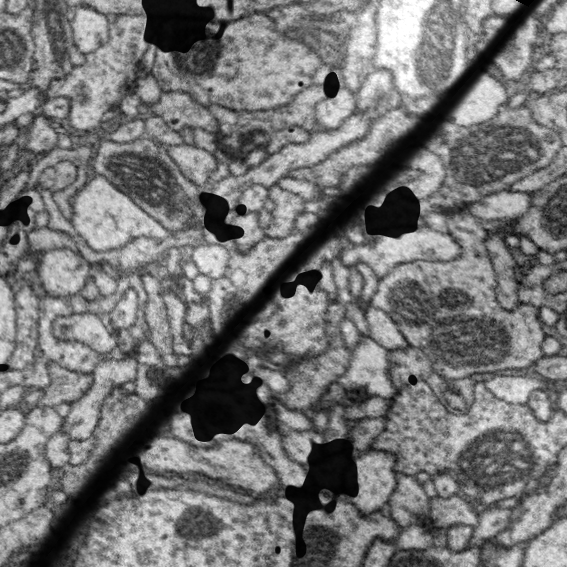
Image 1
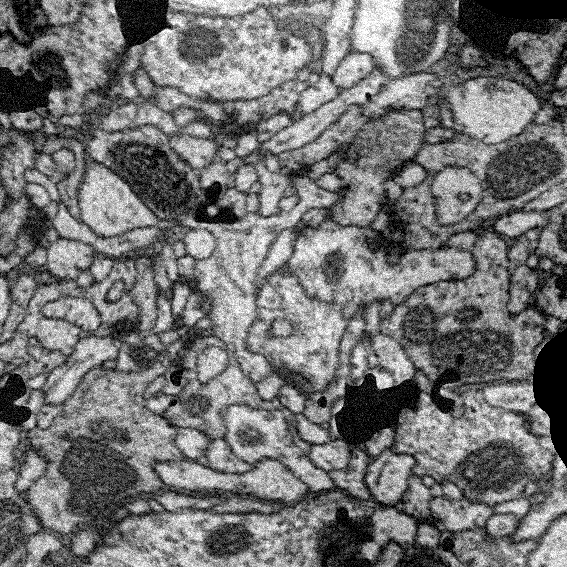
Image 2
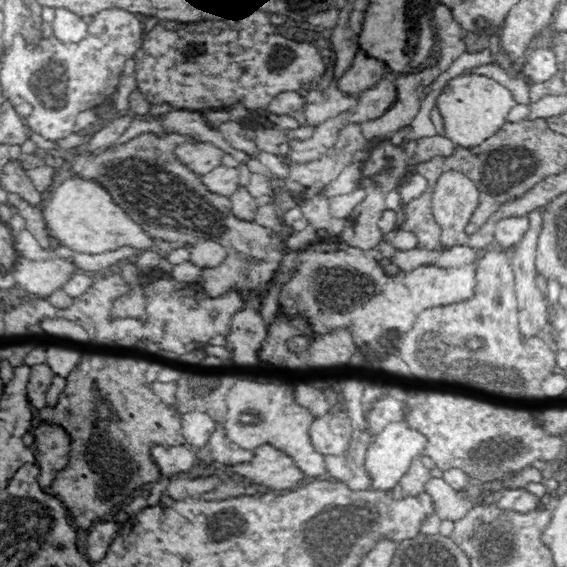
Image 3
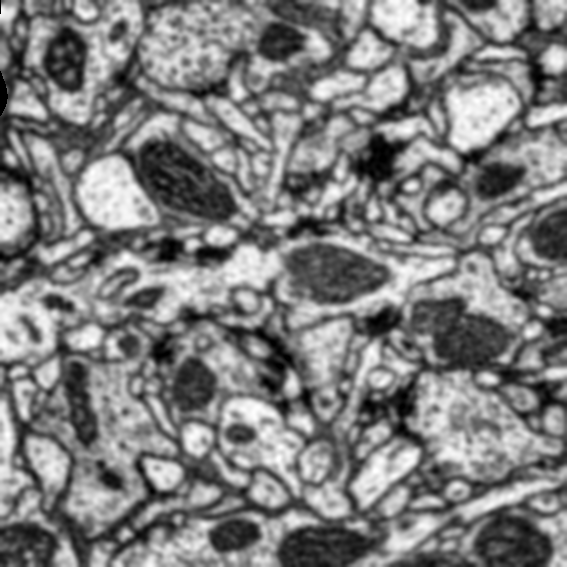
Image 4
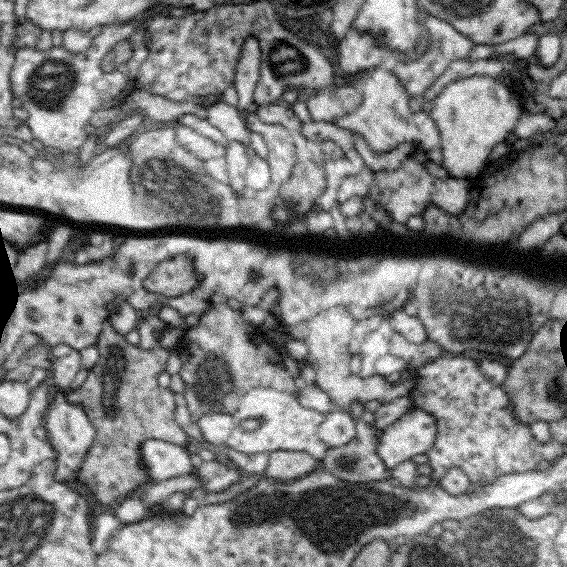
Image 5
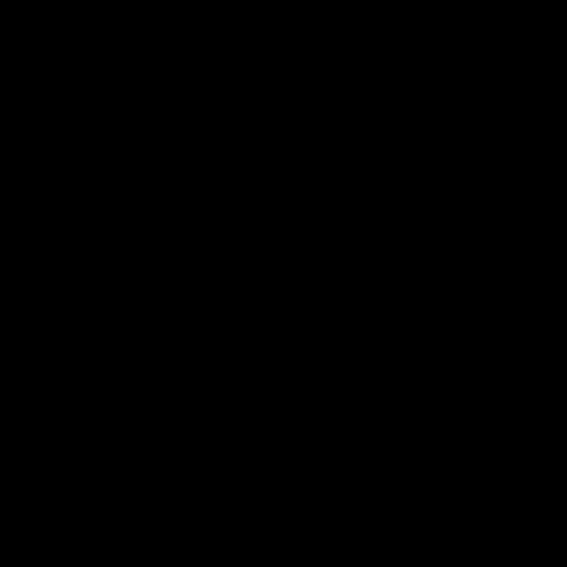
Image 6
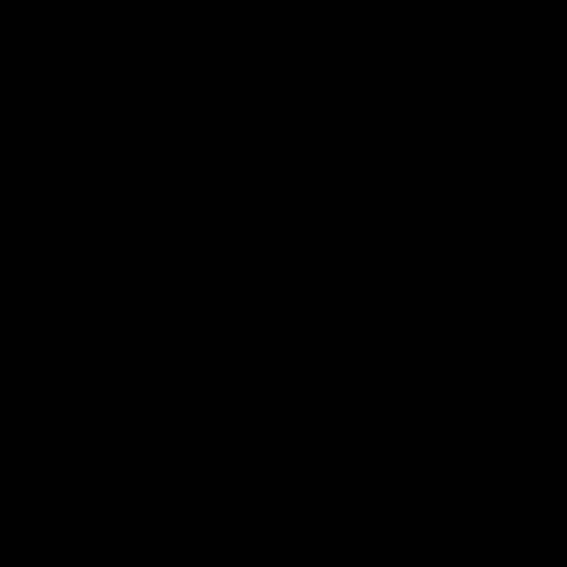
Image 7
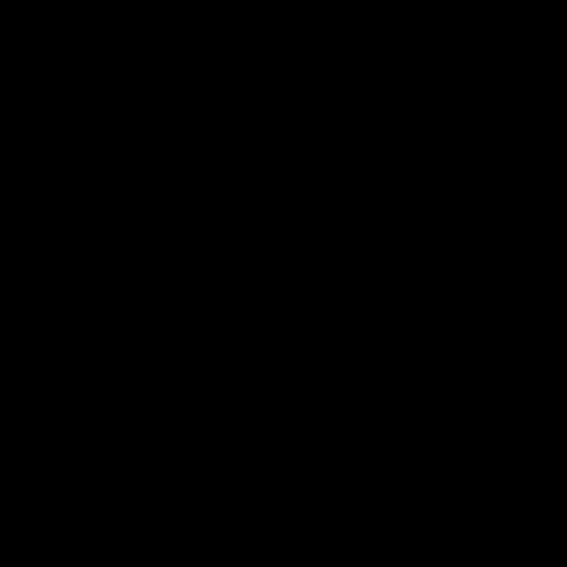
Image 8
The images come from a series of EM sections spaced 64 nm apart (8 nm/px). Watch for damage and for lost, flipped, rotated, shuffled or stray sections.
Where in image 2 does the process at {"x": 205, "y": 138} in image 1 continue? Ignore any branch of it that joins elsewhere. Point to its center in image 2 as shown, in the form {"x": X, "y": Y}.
{"x": 197, "y": 129}

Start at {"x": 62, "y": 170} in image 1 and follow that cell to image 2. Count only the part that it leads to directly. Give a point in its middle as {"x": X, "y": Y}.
{"x": 65, "y": 159}

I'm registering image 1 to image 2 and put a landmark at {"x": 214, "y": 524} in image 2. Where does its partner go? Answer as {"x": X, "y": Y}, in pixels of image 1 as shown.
{"x": 185, "y": 502}

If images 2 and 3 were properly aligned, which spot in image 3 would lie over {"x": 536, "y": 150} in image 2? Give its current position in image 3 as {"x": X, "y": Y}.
{"x": 519, "y": 146}

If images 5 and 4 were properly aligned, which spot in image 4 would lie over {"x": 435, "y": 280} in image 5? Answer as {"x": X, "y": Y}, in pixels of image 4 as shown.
{"x": 417, "y": 310}

